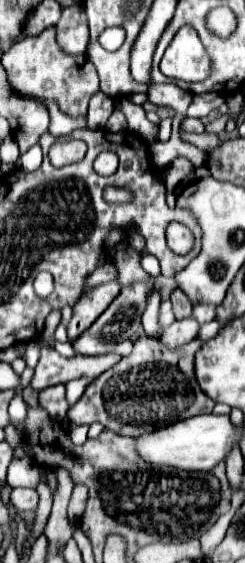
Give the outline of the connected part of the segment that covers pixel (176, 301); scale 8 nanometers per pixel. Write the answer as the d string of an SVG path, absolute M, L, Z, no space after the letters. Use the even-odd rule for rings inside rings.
M174 289L174 291L172 291L170 301L172 301L172 309L174 309L176 319L186 319L186 317L190 317L190 313L192 313L192 303L188 301L188 297L184 297L184 293L182 293L180 289Z

